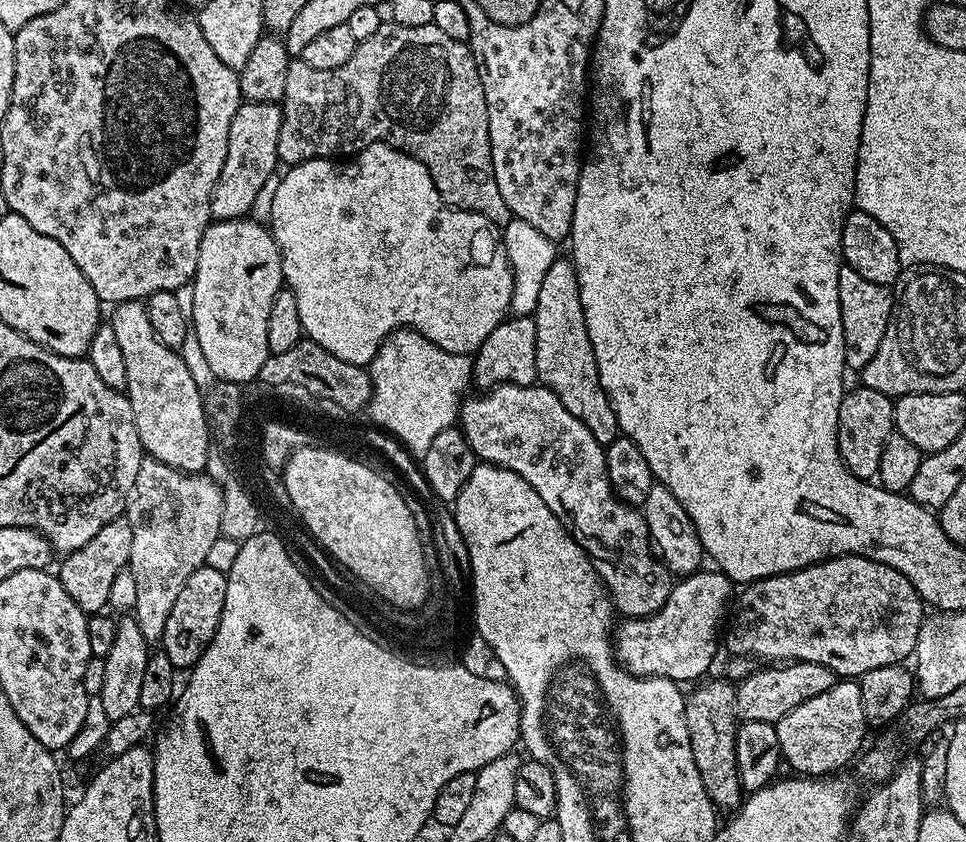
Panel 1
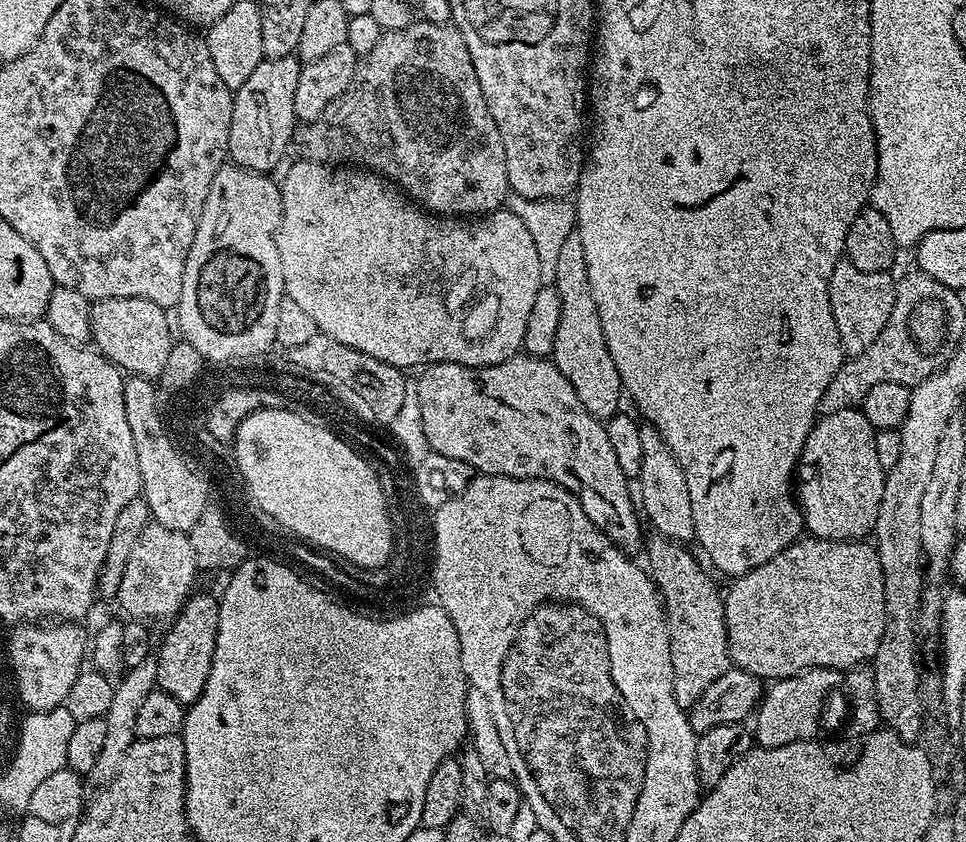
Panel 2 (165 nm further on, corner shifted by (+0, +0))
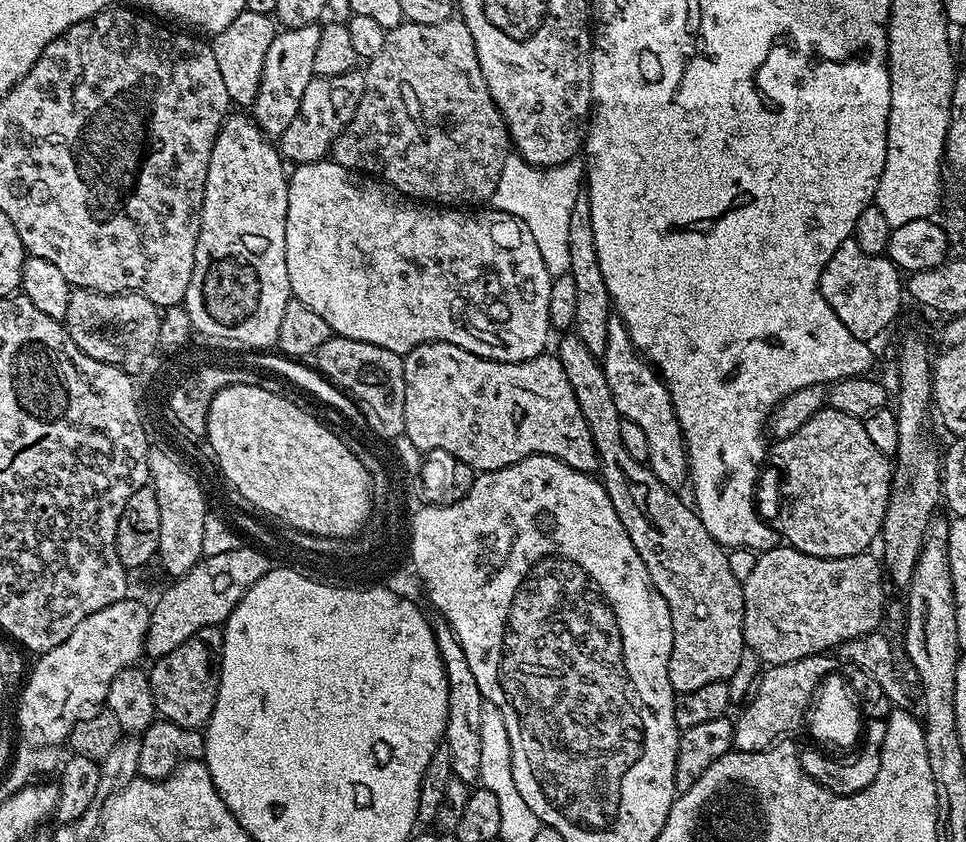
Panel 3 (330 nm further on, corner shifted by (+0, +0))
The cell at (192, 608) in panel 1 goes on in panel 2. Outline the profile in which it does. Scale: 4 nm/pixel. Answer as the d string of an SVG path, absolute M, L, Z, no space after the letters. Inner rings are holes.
M195 591L180 607L171 621L172 629L164 636L164 645L155 653L158 666L157 685L159 691L178 698L178 702L191 706L202 694L206 678L214 662L214 650L218 642L218 618L220 601L208 592Z

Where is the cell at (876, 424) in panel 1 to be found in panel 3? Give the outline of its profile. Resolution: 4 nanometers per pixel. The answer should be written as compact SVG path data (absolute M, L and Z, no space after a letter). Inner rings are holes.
M825 406L806 426L773 445L770 460L784 475L780 517L774 521L777 533L802 554L818 558L846 558L869 551L884 527L894 468L870 442L863 419Z

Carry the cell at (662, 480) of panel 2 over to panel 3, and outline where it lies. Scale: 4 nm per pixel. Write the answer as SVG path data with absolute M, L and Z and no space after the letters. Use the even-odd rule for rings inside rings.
M612 314L608 318L606 334L606 350L602 357L606 386L610 386L610 394L614 398L614 406L618 406L621 417L635 422L646 434L650 446L648 469L662 482L662 486L673 490L687 485L690 480L688 471L688 446L684 443L684 435L678 422L678 414L674 410L672 395L659 372L644 359L634 346L628 328L620 317Z

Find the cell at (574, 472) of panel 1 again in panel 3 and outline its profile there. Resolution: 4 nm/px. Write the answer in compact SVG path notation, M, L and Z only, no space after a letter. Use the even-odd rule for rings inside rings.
M430 342L414 346L408 352L403 353L404 369L406 370L406 422L404 423L404 435L414 442L414 446L421 454L430 450L446 450L446 454L454 454L466 466L470 466L472 471L479 474L481 472L493 472L502 470L514 462L522 462L531 456L549 456L558 458L566 462L579 472L589 474L595 473L600 466L600 455L596 449L596 443L590 432L590 426L586 426L586 418L582 418L582 406L578 406L578 398L574 394L574 386L566 378L566 370L562 366L559 356L555 354L545 354L535 356L529 360L523 360L517 364L503 364L497 360L487 360L478 354L470 354L470 350L462 350L462 346L454 346L450 342Z

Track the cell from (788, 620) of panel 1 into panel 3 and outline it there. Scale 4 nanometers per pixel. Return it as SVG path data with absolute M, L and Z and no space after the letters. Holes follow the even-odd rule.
M777 546L768 549L766 552L759 553L755 557L756 565L748 572L748 577L743 577L744 586L744 643L747 651L752 652L760 660L765 660L765 665L785 664L801 660L807 656L818 656L831 653L839 649L840 645L848 640L858 639L859 636L869 635L881 627L880 623L886 620L886 599L884 600L884 584L886 585L886 573L882 567L881 561L872 557L871 551L859 552L846 558L818 558L810 554L802 554L802 550L791 546Z

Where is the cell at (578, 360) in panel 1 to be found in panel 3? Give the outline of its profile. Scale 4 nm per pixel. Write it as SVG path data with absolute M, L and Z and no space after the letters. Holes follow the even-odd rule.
M581 190L578 202L570 213L570 270L574 278L578 311L574 314L574 334L586 342L586 346L597 358L603 357L606 350L608 318L613 311L612 299L606 290L606 278L602 278L602 266L598 266L598 246L594 246L594 222L590 222L590 202L587 191Z

